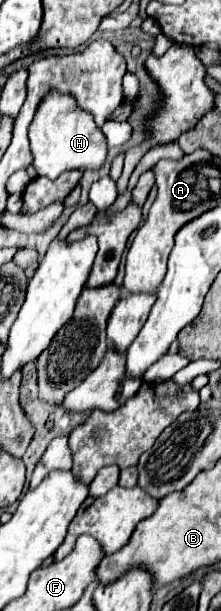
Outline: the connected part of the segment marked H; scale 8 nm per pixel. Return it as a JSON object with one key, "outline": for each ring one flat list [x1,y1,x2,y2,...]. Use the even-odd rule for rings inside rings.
{"outline":[[51,91,41,101,37,115,29,127,33,165,37,175,57,179,63,171,99,171,107,159,107,143,103,131,95,125,93,115,81,109,71,95]]}

